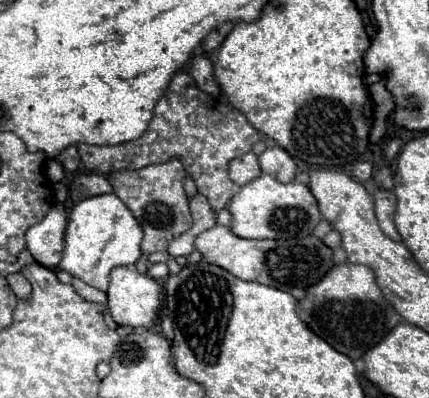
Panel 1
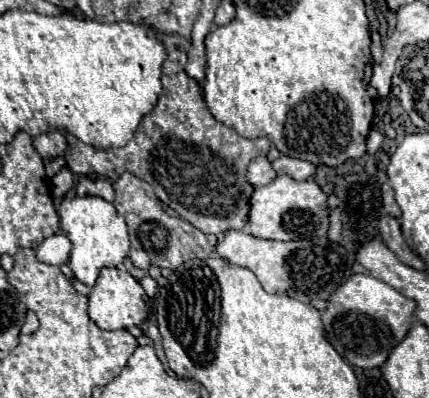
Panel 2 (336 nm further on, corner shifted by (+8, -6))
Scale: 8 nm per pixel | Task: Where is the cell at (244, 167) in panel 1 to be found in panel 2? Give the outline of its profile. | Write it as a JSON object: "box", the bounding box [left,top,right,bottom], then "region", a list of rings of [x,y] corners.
{"box":[246,157,276,187],"region":[[[256,157],[248,165],[246,179],[248,179],[248,183],[252,183],[252,187],[268,185],[274,177],[276,177],[276,173],[274,173],[274,169],[272,169],[272,165],[270,165],[270,161],[266,157]]]}

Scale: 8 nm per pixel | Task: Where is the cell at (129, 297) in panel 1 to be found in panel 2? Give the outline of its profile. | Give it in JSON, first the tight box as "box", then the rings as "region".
{"box":[88,267,148,329],"region":[[[112,267],[112,269],[102,269],[96,285],[92,287],[92,293],[88,297],[88,315],[90,319],[100,327],[100,329],[128,329],[132,325],[142,325],[148,317],[148,307],[146,307],[146,293],[142,285],[122,267]]]}

